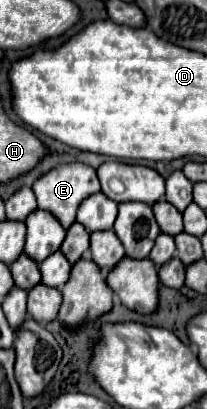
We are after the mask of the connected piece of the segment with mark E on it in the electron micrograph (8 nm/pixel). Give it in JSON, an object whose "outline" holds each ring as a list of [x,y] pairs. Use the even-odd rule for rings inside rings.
{"outline":[[[62,164],[56,166],[54,170],[50,170],[48,174],[44,174],[40,180],[34,182],[34,194],[38,198],[38,208],[50,212],[54,218],[58,218],[58,222],[64,226],[64,230],[68,230],[74,222],[76,222],[76,210],[78,206],[92,194],[100,192],[100,182],[96,176],[96,170],[86,166],[86,164]]]}

